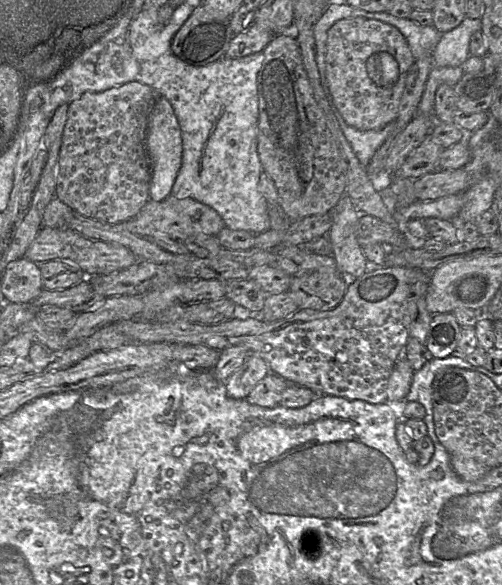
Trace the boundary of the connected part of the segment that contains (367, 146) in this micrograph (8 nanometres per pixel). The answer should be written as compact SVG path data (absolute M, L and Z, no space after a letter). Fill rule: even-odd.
M335 107L334 112L338 125L355 156L366 167L380 145L391 134L393 122L378 130L360 131L347 125Z

